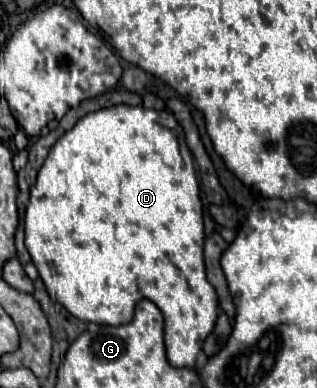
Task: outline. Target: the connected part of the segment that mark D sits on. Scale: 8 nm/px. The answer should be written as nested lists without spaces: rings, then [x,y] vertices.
[[[127,104],[103,108],[103,110],[83,116],[69,132],[65,132],[55,142],[55,146],[49,150],[43,166],[39,168],[37,182],[35,182],[35,186],[31,186],[31,200],[29,200],[27,212],[25,212],[25,246],[33,258],[33,264],[39,270],[41,280],[45,282],[47,292],[55,294],[55,300],[59,304],[63,304],[79,320],[109,324],[109,326],[129,324],[133,318],[133,308],[141,298],[149,298],[151,302],[155,302],[165,318],[165,348],[167,348],[169,364],[171,366],[193,366],[207,334],[215,326],[217,294],[215,294],[213,286],[207,282],[205,270],[203,270],[203,240],[205,240],[203,206],[201,206],[201,198],[199,198],[199,182],[195,176],[193,156],[183,140],[183,134],[179,132],[181,128],[171,130],[165,126],[179,126],[171,112],[165,112],[165,110],[157,112],[157,110],[147,110],[141,106],[127,106]]]

